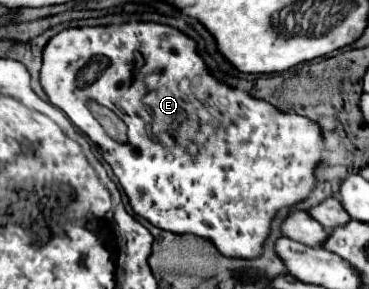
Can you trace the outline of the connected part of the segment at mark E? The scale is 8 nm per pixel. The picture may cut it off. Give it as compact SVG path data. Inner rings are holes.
M125 22L125 24L111 24L111 26L65 28L59 34L55 34L45 44L45 48L43 48L43 66L41 66L41 72L39 72L39 82L41 82L43 90L45 90L45 94L49 96L49 102L53 106L61 108L67 114L67 118L101 148L99 152L101 152L103 160L111 164L115 176L119 178L119 184L123 186L125 194L129 196L129 202L131 202L135 214L143 216L145 220L149 220L153 226L157 226L161 230L169 230L169 232L175 232L175 234L195 234L195 236L201 236L205 240L211 240L215 244L215 248L223 256L229 256L229 258L259 258L263 254L265 240L267 240L267 236L271 232L271 222L277 216L277 212L281 208L293 206L293 204L297 204L297 202L313 196L313 192L317 188L315 170L323 162L323 150L325 150L323 132L321 132L319 122L313 122L311 118L307 118L303 114L297 114L297 112L281 112L279 108L275 108L267 100L259 100L259 98L251 96L245 90L227 86L225 82L217 80L207 70L207 64L203 62L203 58L197 54L197 42L193 38L185 36L177 28L171 28L171 26L165 26L165 24L157 24L157 22ZM89 98L91 100L97 100L99 104L103 104L107 108L111 108L127 124L129 138L127 138L125 144L123 142L117 142L117 140L113 140L111 136L105 134L105 130L101 128L101 124L93 118L93 114L87 108L87 100ZM211 106L219 112L217 114L217 126L207 126L207 118L203 120L203 118L197 118L195 116L195 112L199 108L205 110L205 108L211 108ZM189 136L195 136L195 146L177 146L179 140L185 140Z

